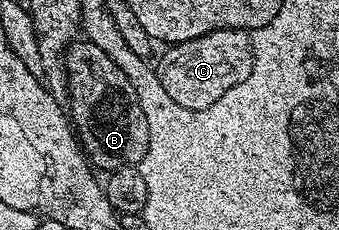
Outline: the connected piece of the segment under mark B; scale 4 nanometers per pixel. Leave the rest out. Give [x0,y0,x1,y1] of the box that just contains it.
[66,37,148,173]

